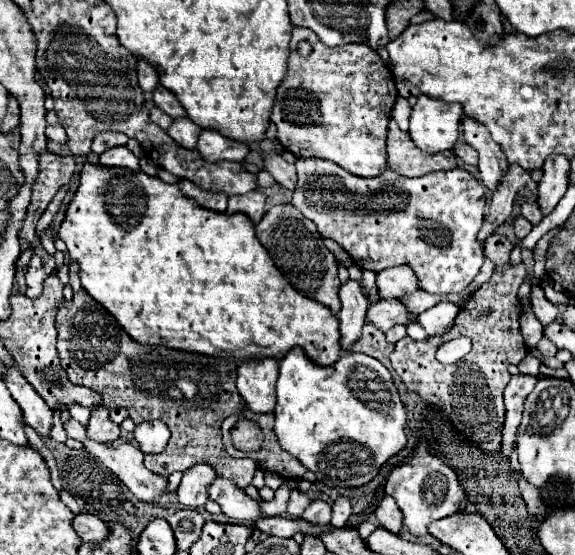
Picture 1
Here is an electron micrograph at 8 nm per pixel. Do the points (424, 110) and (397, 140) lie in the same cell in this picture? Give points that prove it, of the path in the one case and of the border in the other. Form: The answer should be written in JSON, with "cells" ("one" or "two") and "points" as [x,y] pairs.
{"cells":"two","points":[[409,131],[414,144],[421,151],[426,152],[426,154],[436,155],[440,152],[450,152]]}

